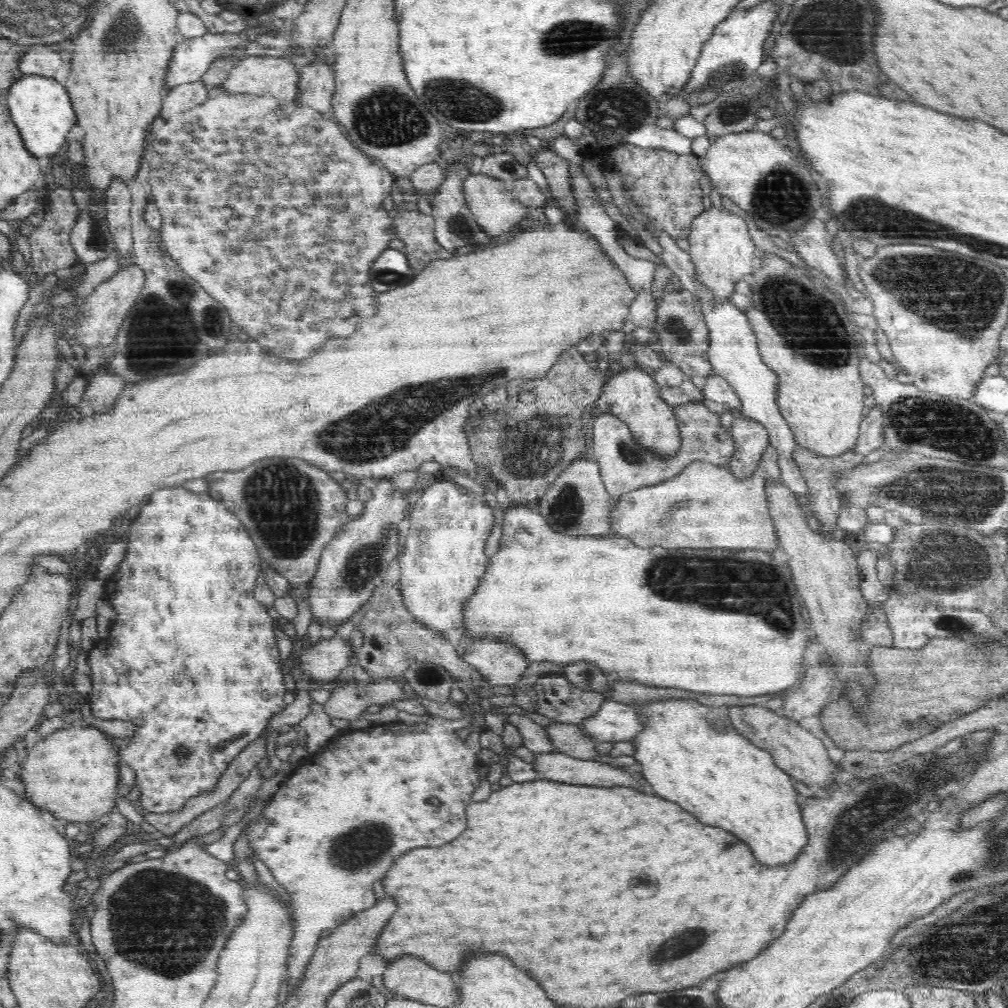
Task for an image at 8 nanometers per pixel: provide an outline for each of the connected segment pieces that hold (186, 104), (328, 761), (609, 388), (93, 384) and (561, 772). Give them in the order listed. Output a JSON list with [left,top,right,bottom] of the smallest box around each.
[[161,80,210,118],[246,715,482,988],[594,364,681,459],[78,363,126,415],[534,753,641,788]]

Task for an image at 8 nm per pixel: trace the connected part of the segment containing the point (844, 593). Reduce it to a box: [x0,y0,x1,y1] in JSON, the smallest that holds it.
[768,482,878,718]

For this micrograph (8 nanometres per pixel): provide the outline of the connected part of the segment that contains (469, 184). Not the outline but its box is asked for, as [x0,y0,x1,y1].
[463,172,527,236]

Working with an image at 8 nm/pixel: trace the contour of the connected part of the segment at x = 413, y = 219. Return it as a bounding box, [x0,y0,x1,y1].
[394,211,456,274]

